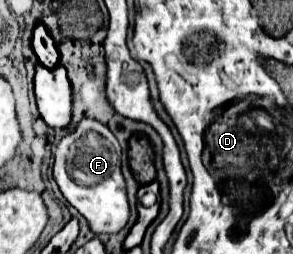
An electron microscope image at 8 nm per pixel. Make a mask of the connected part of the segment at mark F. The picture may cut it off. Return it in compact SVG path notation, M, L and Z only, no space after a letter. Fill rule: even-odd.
M83 119L73 133L63 137L55 151L55 165L53 165L53 177L63 193L63 197L87 219L91 231L95 235L101 233L119 233L127 221L129 221L129 199L127 199L127 187L121 173L121 145L115 139L115 135L103 127L95 119Z

